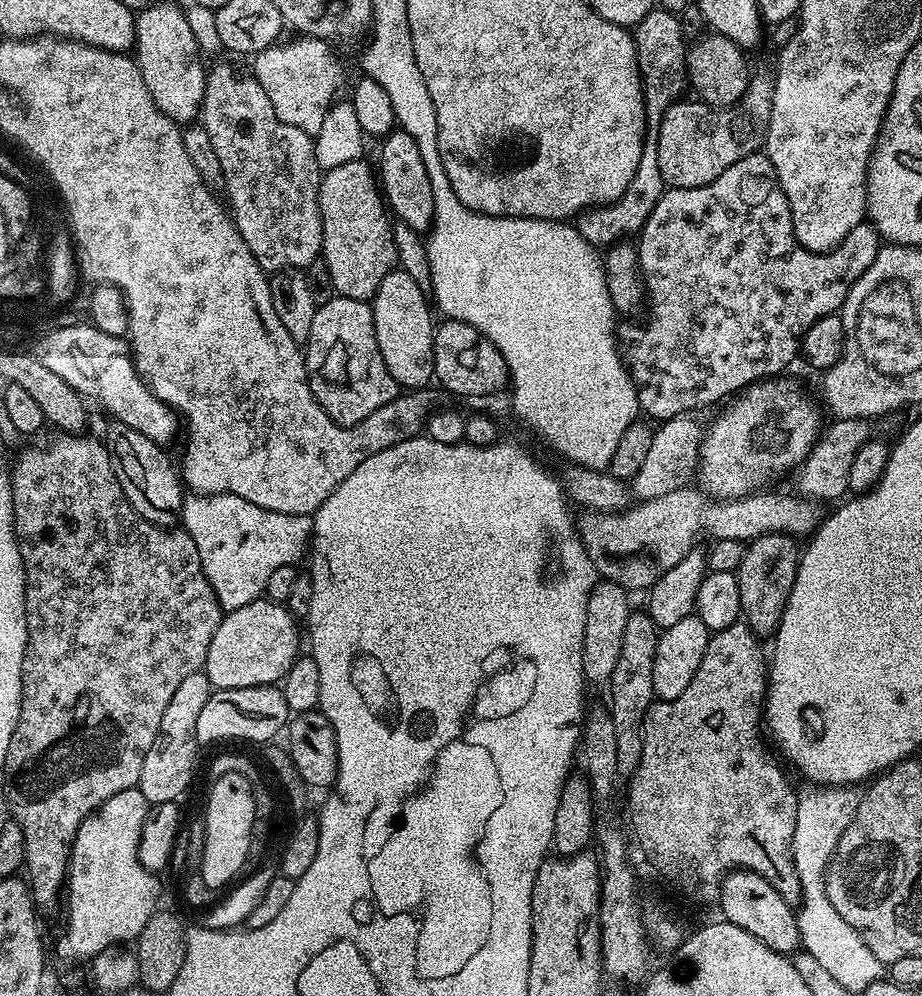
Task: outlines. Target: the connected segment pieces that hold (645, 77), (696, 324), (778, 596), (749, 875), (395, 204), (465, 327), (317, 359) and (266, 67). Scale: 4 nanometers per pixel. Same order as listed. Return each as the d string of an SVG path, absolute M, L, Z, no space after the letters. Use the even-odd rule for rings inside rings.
M653 6L646 14L646 18L642 18L642 22L635 25L634 39L644 109L649 121L656 122L670 105L677 103L685 95L688 71L688 54L686 43L684 44L686 35L677 13Z
M760 150L751 152L746 158L734 162L734 166L730 166L730 170L722 170L722 174L718 174L718 178L714 178L714 182L710 182L706 186L698 186L697 188L669 187L658 198L650 218L646 218L644 227L638 233L639 240L640 257L638 257L638 263L644 281L644 290L650 301L646 308L648 317L645 318L644 325L632 324L636 322L625 323L628 325L625 328L623 325L619 329L618 343L624 362L628 365L628 372L636 387L641 413L645 417L647 415L653 416L656 422L673 420L675 416L695 413L696 407L706 408L710 404L718 403L719 400L725 399L724 401L727 401L729 398L735 397L743 392L749 384L755 384L765 378L779 377L783 373L780 371L795 356L798 356L800 342L806 334L806 330L810 330L810 326L814 326L814 322L818 322L818 318L835 316L843 309L852 284L858 282L860 275L870 266L870 262L874 262L874 258L880 253L882 247L880 233L871 222L865 222L854 226L854 230L850 230L850 234L846 234L844 241L833 248L831 252L811 252L803 248L796 241L790 206L786 202L786 194L778 182L774 166L768 155Z
M780 532L759 536L745 547L742 562L735 571L743 623L750 625L761 638L771 637L780 625L790 590L794 586L796 566L800 562L801 549L798 544L796 548L796 544L793 537Z
M745 868L729 871L720 881L719 908L727 923L746 930L746 934L754 934L754 938L770 946L770 950L792 954L801 947L800 927L793 905L788 904L786 898L782 898L782 894L778 894L778 890L756 872L747 872Z
M393 130L383 137L381 144L384 145L380 148L378 183L391 215L406 222L410 230L427 233L434 218L434 186L430 186L430 174L426 174L426 162L422 162L418 142L403 130Z
M445 319L434 328L434 380L456 396L492 396L509 387L508 367L502 354L474 326ZM444 323L444 324L440 324Z
M333 295L331 300L319 305L302 355L304 369L308 371L310 390L322 410L326 410L326 414L335 424L355 426L358 422L370 418L370 414L374 414L378 406L386 406L386 402L390 402L398 394L396 379L392 377L390 370L386 370L386 362L382 362L382 354L378 350L371 303Z
M306 35L293 37L292 42L275 43L253 57L252 75L266 91L274 112L287 125L296 125L315 137L324 122L344 78L344 66L327 41Z

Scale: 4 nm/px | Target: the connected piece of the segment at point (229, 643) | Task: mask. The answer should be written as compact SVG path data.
M267 598L227 613L221 619L218 630L214 630L214 638L210 638L210 650L202 669L210 678L213 689L249 688L283 681L302 652L302 632L296 629L296 625L297 618L288 612L283 603Z

